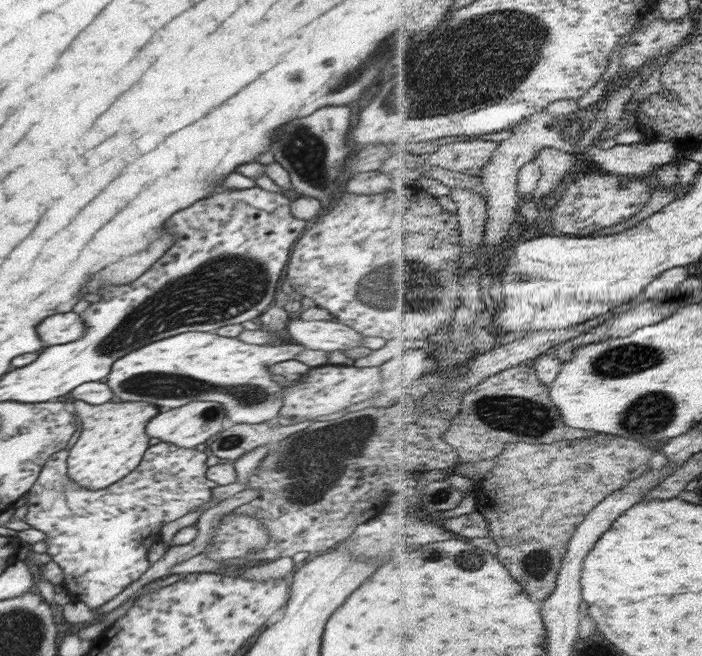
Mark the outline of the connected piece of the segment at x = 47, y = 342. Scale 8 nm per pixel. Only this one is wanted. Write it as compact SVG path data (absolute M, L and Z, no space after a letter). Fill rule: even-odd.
M76 312L60 313L46 318L38 326L38 336L45 347L74 342L84 334L84 321Z

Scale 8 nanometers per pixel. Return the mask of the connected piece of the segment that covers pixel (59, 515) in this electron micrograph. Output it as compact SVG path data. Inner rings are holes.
M162 441L150 445L132 474L100 490L90 490L74 482L66 472L66 456L68 448L59 450L44 463L35 485L28 492L30 497L24 521L46 535L45 552L63 570L63 588L72 601L85 602L91 609L97 609L149 569L148 550L152 544L161 542L164 525L204 506L213 496L212 489L217 484L206 476L208 455L200 448L187 449Z

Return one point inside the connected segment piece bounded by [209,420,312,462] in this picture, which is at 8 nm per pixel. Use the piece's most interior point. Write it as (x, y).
(232, 443)

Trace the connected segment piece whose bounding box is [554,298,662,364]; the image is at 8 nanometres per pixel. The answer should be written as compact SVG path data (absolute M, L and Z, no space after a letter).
M660 298L646 302L638 308L633 306L624 314L617 314L604 324L585 332L582 336L577 336L561 344L554 350L554 353L566 364L571 358L574 358L576 350L583 346L613 338L632 336L637 330L644 328L646 324L652 324L652 322L662 322L662 300Z

